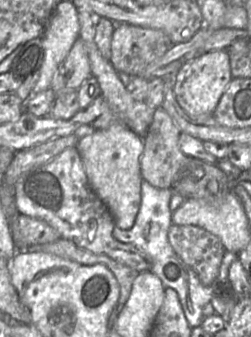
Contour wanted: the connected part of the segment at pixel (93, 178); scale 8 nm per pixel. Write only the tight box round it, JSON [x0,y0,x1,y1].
[76,121,143,229]

